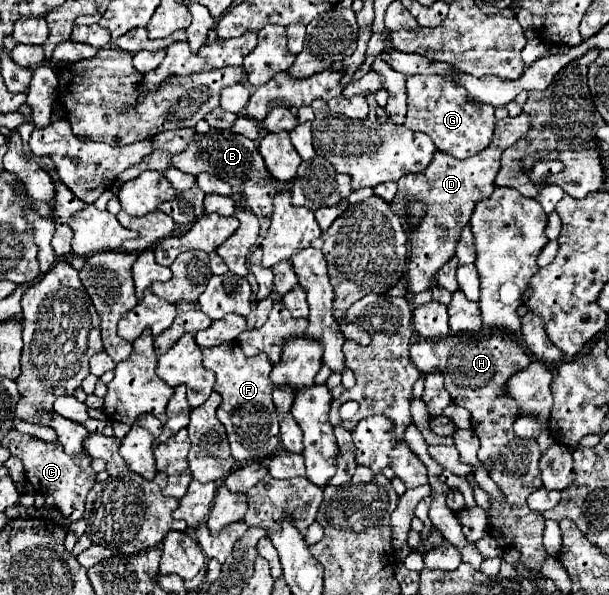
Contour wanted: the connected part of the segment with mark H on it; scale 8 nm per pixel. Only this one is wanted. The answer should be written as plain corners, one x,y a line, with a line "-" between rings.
493,333
493,335
449,335
447,339
437,341
425,339
421,343
411,345
409,355
421,373
439,369
445,375
445,389
449,391
453,403
469,409
473,431
481,441
479,459
495,461
495,469
489,475
507,497
505,501
491,501
489,533
499,541
499,545
517,547
521,551
521,563
525,563
525,567
533,571
539,571
541,561
547,557
545,547
541,543
545,517
543,513
529,509
527,497
529,493
541,487
541,471
539,471
541,451
537,441
517,439
517,435
513,435
517,407
513,407
509,399
501,399
501,387
505,387
505,379
513,375
513,371
519,371
521,367
527,367
531,363
529,353
511,337

